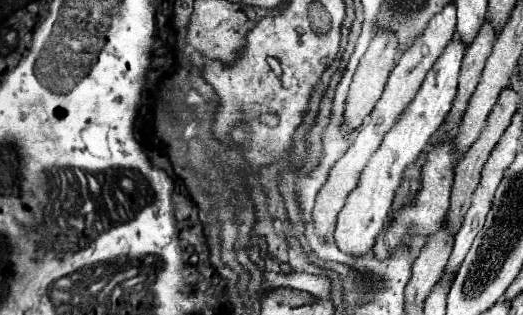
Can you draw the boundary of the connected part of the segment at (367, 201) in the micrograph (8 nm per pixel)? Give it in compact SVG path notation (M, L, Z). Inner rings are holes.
M453 40L445 48L443 56L429 70L415 100L407 106L407 110L403 112L399 122L393 126L393 130L387 132L381 148L371 156L369 164L365 166L361 174L359 186L349 194L347 204L343 206L339 220L337 220L335 244L339 246L341 252L347 252L351 256L365 256L373 248L375 238L379 236L379 232L383 230L387 222L387 214L389 214L395 190L401 184L405 166L415 162L421 150L427 148L429 138L439 130L447 112L451 110L451 102L457 92L457 76L459 76L463 54L465 54L465 46L461 40Z

